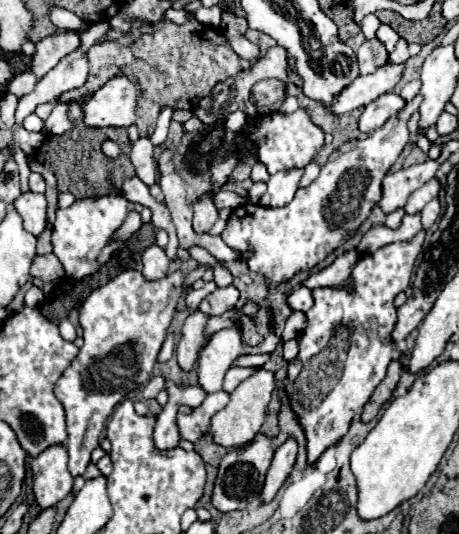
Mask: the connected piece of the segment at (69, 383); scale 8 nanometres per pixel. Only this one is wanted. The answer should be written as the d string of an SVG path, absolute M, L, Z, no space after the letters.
M124 270L108 284L96 288L80 306L84 346L54 386L54 396L66 410L66 450L70 454L68 470L72 476L84 474L90 464L90 454L98 448L100 434L116 404L120 404L128 392L150 380L176 304L184 296L182 286L182 270L156 282L144 280L138 270Z

